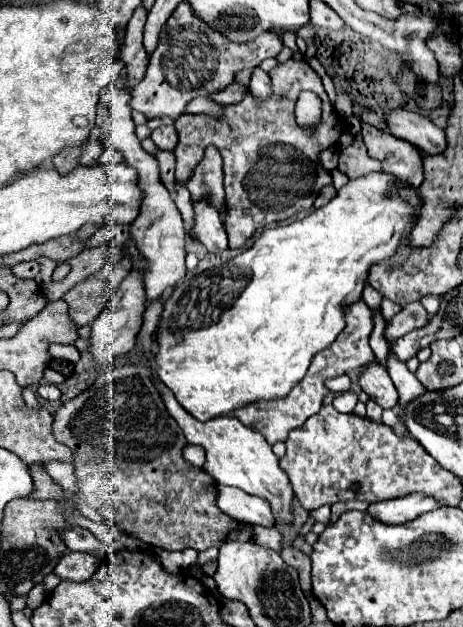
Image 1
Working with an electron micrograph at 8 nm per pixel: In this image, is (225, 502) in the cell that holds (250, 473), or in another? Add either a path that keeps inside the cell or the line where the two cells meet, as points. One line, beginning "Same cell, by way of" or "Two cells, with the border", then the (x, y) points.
Two cells, with the border (218, 486), (226, 485), (240, 488), (240, 490), (244, 490), (248, 494), (265, 498), (272, 507), (276, 524)

